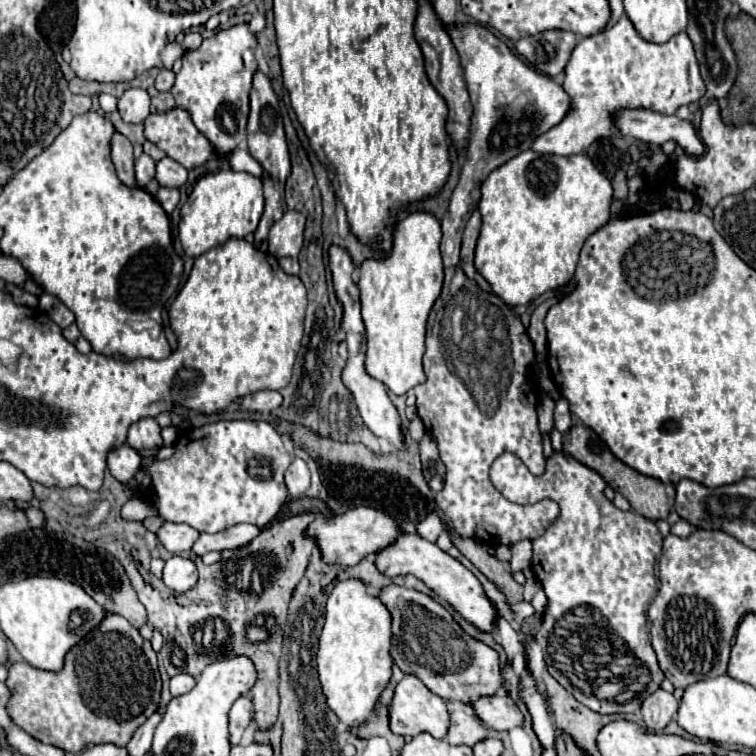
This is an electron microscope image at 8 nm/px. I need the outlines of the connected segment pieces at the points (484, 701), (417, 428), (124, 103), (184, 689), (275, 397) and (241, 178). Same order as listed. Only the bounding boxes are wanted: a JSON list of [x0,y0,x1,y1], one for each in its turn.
[[473,696,523,730],[407,416,425,442],[119,88,149,124],[171,674,195,696],[241,390,281,412],[179,170,263,258]]

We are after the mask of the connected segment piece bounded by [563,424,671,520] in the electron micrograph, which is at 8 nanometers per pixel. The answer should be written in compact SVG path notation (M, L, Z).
M573 426L567 434L565 434L565 438L563 438L563 452L567 452L569 456L573 456L575 460L579 460L581 464L585 464L585 466L589 466L591 470L595 470L595 472L599 472L603 478L605 478L605 482L615 490L615 492L619 492L621 496L625 496L627 500L629 500L629 504L631 504L631 508L637 512L637 514L641 514L641 516L645 516L645 518L649 518L649 520L665 520L667 518L667 514L669 514L669 500L667 500L667 494L665 494L665 484L663 482L659 482L657 478L651 478L651 476L643 476L643 474L639 474L637 470L633 470L633 468L629 468L627 464L623 464L621 460L617 460L613 454L611 454L611 450L605 446L605 442L601 442L601 438L589 428L589 426Z

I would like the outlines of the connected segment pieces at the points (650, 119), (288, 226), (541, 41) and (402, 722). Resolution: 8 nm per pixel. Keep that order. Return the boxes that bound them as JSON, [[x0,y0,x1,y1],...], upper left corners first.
[[617,110,705,156],[269,212,305,258],[515,30,577,76],[389,674,449,738]]

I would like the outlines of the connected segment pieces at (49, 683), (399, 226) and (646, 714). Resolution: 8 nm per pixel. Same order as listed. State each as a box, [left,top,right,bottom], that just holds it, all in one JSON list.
[[7,614,161,752],[359,212,443,394],[641,688,679,732]]

